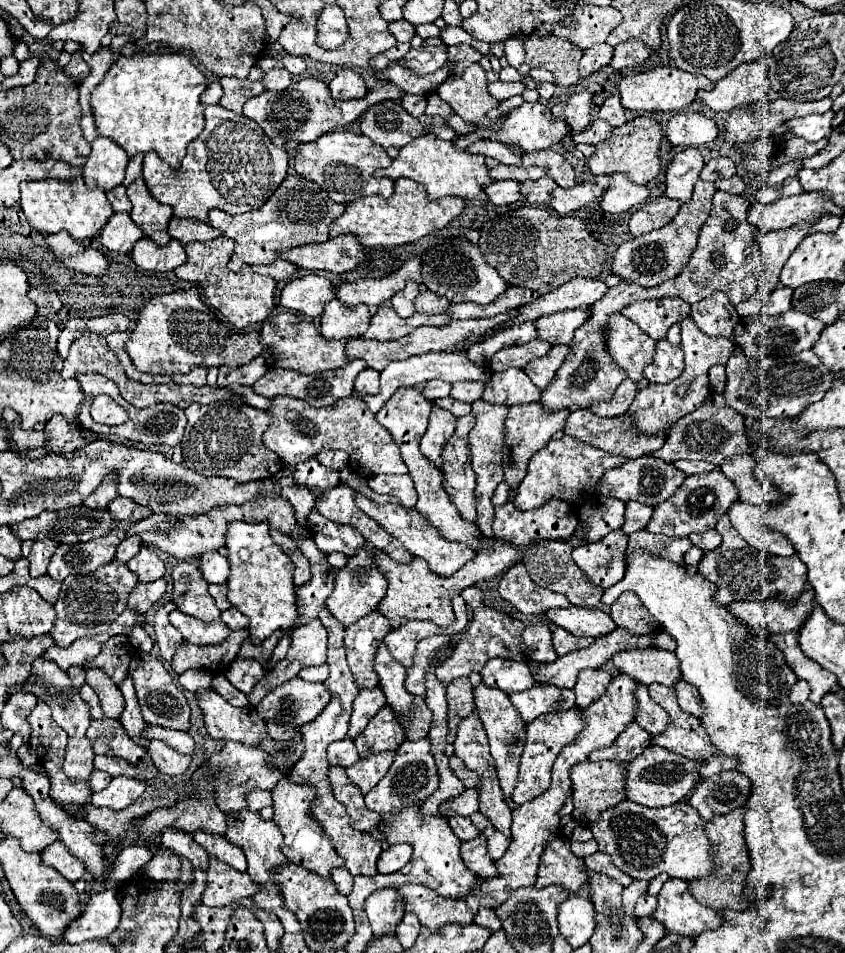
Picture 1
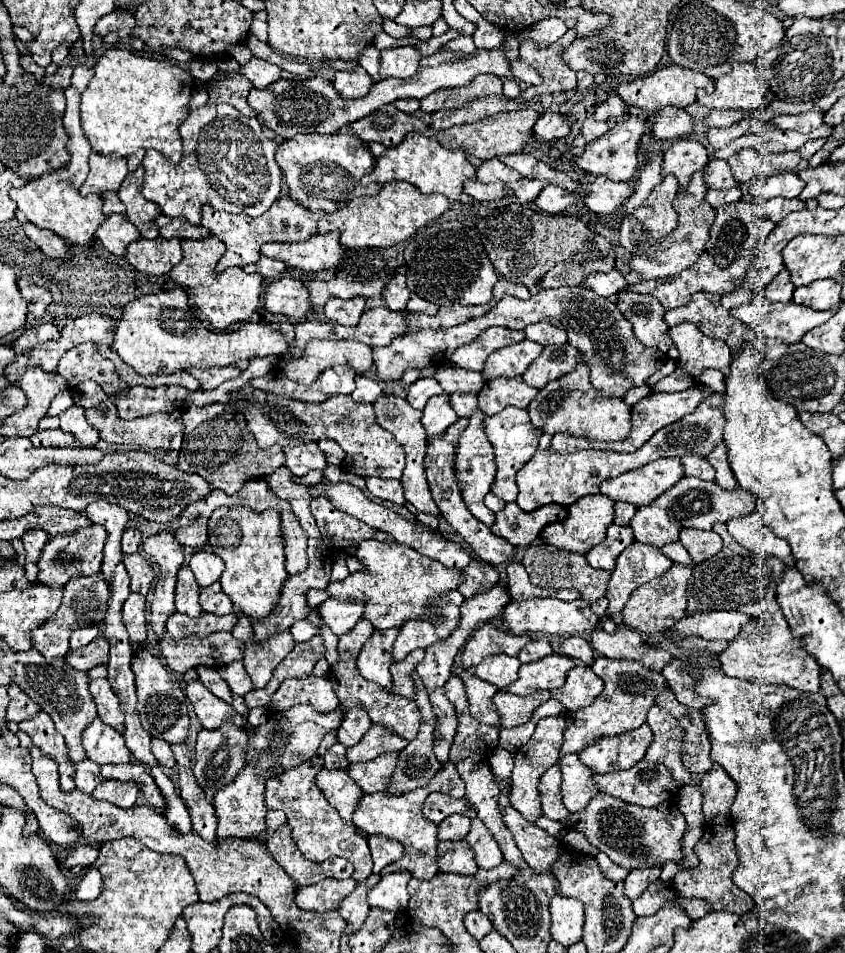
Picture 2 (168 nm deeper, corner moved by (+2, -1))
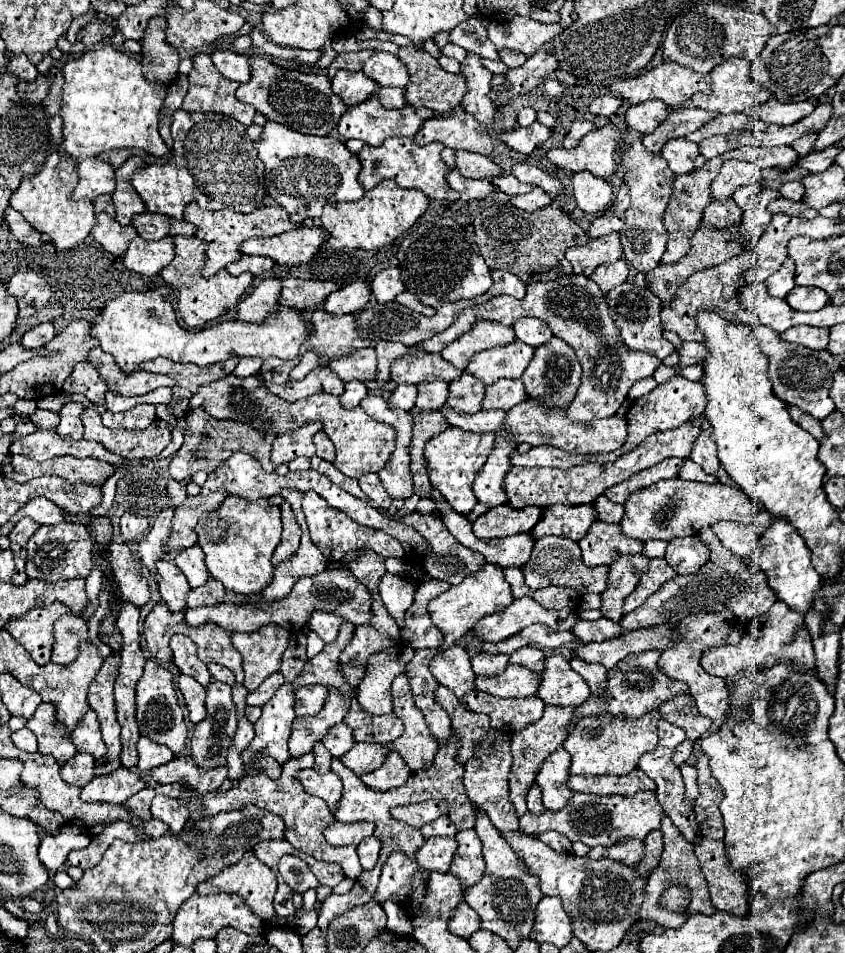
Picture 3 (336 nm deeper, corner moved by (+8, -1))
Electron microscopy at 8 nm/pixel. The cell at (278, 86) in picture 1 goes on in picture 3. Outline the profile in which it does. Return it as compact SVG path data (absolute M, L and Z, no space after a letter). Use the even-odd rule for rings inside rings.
M220 49L220 51L210 53L210 57L226 79L232 79L238 83L248 83L248 79L252 77L252 69L250 69L246 55L240 55L232 49Z

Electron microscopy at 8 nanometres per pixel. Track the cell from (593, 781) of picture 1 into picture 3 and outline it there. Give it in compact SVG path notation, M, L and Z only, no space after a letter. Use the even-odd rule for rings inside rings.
M560 747L552 755L548 755L548 759L542 763L542 767L538 771L536 783L542 787L542 803L550 811L564 809L574 795L574 791L568 787L570 761L572 759L570 759L568 751L564 751L564 747Z

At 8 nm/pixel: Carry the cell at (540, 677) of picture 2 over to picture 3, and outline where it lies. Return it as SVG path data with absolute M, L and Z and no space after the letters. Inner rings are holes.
M508 665L504 675L498 677L476 677L476 689L496 697L530 697L538 693L540 683L540 673L520 665Z

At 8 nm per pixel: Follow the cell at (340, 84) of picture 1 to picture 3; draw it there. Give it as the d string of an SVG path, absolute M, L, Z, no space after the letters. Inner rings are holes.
M342 69L332 79L332 91L344 103L358 105L358 103L366 101L376 91L376 85L362 71L346 71L346 69Z

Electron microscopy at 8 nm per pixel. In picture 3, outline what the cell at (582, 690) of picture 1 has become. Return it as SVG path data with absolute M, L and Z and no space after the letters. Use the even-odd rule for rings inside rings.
M562 655L546 659L544 681L538 689L538 697L546 705L558 707L580 707L590 697L590 687L572 671L570 663Z

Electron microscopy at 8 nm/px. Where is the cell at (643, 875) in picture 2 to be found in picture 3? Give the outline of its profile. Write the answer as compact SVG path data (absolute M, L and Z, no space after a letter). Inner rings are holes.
M660 831L648 833L648 839L644 841L644 845L646 845L644 857L638 863L638 867L636 867L638 875L642 875L642 877L646 877L646 873L650 873L658 865L658 861L660 861L660 853L662 853L662 833Z

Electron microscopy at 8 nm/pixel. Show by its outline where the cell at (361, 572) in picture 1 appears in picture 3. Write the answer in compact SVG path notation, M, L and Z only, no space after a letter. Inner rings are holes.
M314 611L308 625L314 633L318 633L326 643L332 643L338 635L338 629L342 625L344 619L340 619L334 613L326 613L326 611Z

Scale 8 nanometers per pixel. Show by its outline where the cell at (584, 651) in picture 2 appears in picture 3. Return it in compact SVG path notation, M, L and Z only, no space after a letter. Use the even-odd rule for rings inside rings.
M572 657L570 661L572 669L584 677L584 681L590 685L590 691L592 695L602 695L606 685L608 685L608 669L604 665L598 665L598 663L588 663L584 659L578 659L578 657Z

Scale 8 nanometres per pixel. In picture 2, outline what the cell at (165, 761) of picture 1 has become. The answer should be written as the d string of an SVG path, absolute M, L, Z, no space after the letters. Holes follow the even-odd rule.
M152 739L150 749L152 749L152 755L156 757L156 761L158 761L160 767L164 767L164 769L176 769L174 753L172 753L172 749L170 749L170 745L166 741Z

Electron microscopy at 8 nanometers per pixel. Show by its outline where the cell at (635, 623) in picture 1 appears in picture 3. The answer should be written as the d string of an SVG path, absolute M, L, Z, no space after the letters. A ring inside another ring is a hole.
M650 559L650 567L648 571L640 577L640 583L636 585L636 589L626 597L624 603L624 613L634 611L636 607L640 607L648 595L656 593L666 581L674 579L678 573L664 561L664 559Z

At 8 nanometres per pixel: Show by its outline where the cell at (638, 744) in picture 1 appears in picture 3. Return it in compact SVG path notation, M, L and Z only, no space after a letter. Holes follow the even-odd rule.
M648 711L640 719L612 719L612 717L588 717L576 723L574 731L564 741L564 749L572 755L572 775L628 775L638 767L638 759L644 751L652 751L658 743L656 723L660 711Z

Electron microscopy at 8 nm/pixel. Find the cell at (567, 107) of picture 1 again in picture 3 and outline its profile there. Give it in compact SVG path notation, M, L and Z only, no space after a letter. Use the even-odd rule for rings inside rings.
M534 121L530 127L518 127L514 131L506 131L500 133L500 139L514 151L518 153L532 153L538 145L542 145L546 139L550 139L552 131L548 127L544 127L542 123Z

